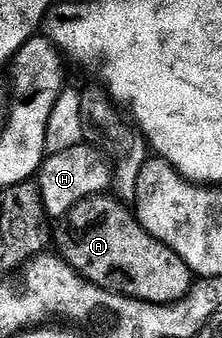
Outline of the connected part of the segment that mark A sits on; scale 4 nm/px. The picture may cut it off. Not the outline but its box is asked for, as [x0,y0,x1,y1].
[54,194,194,304]

